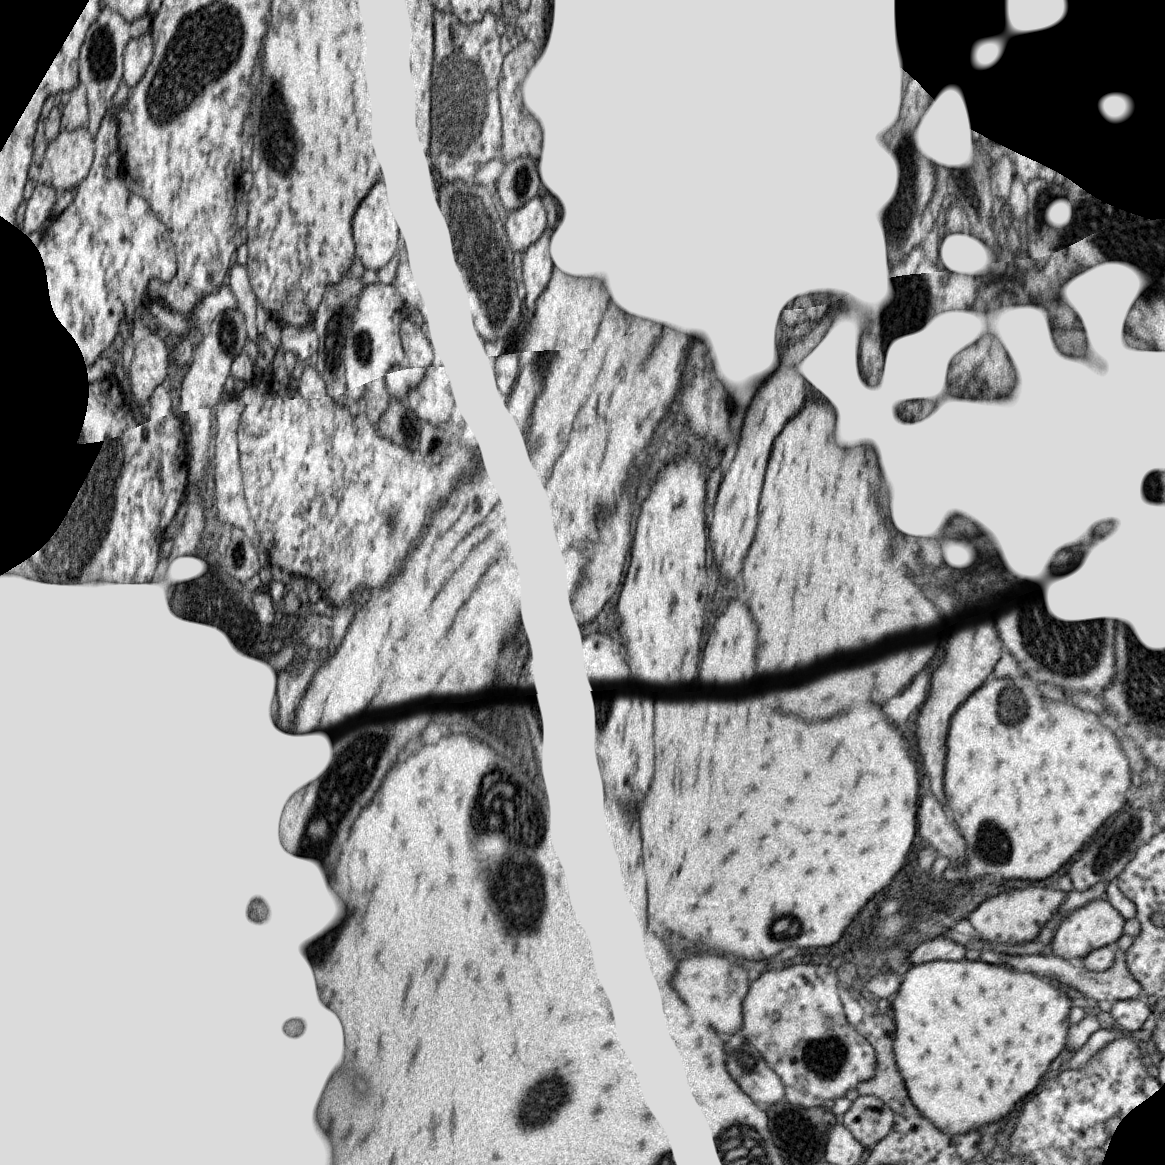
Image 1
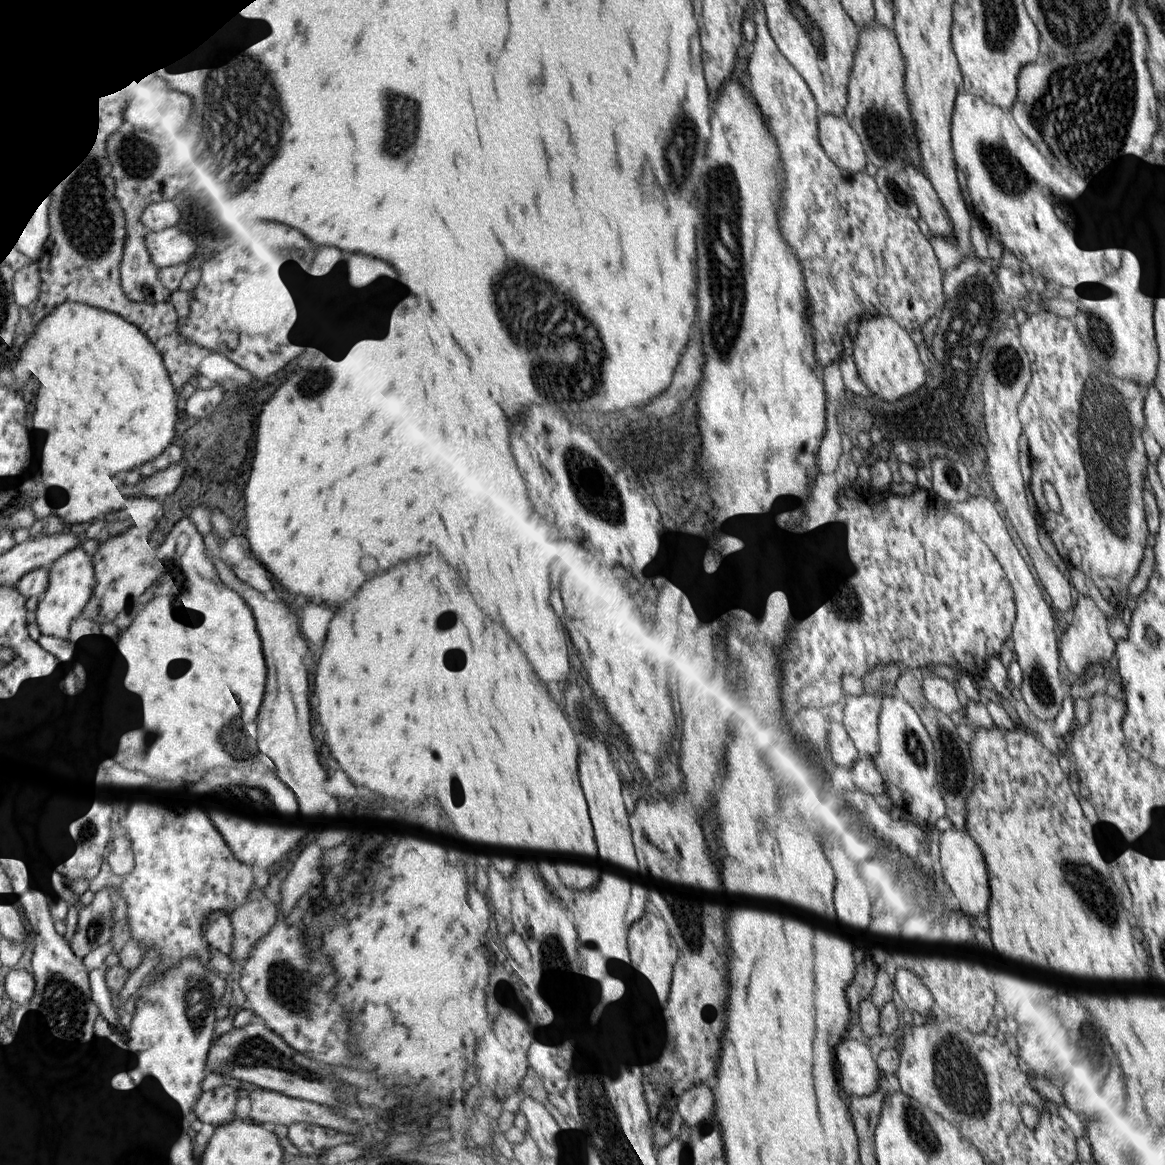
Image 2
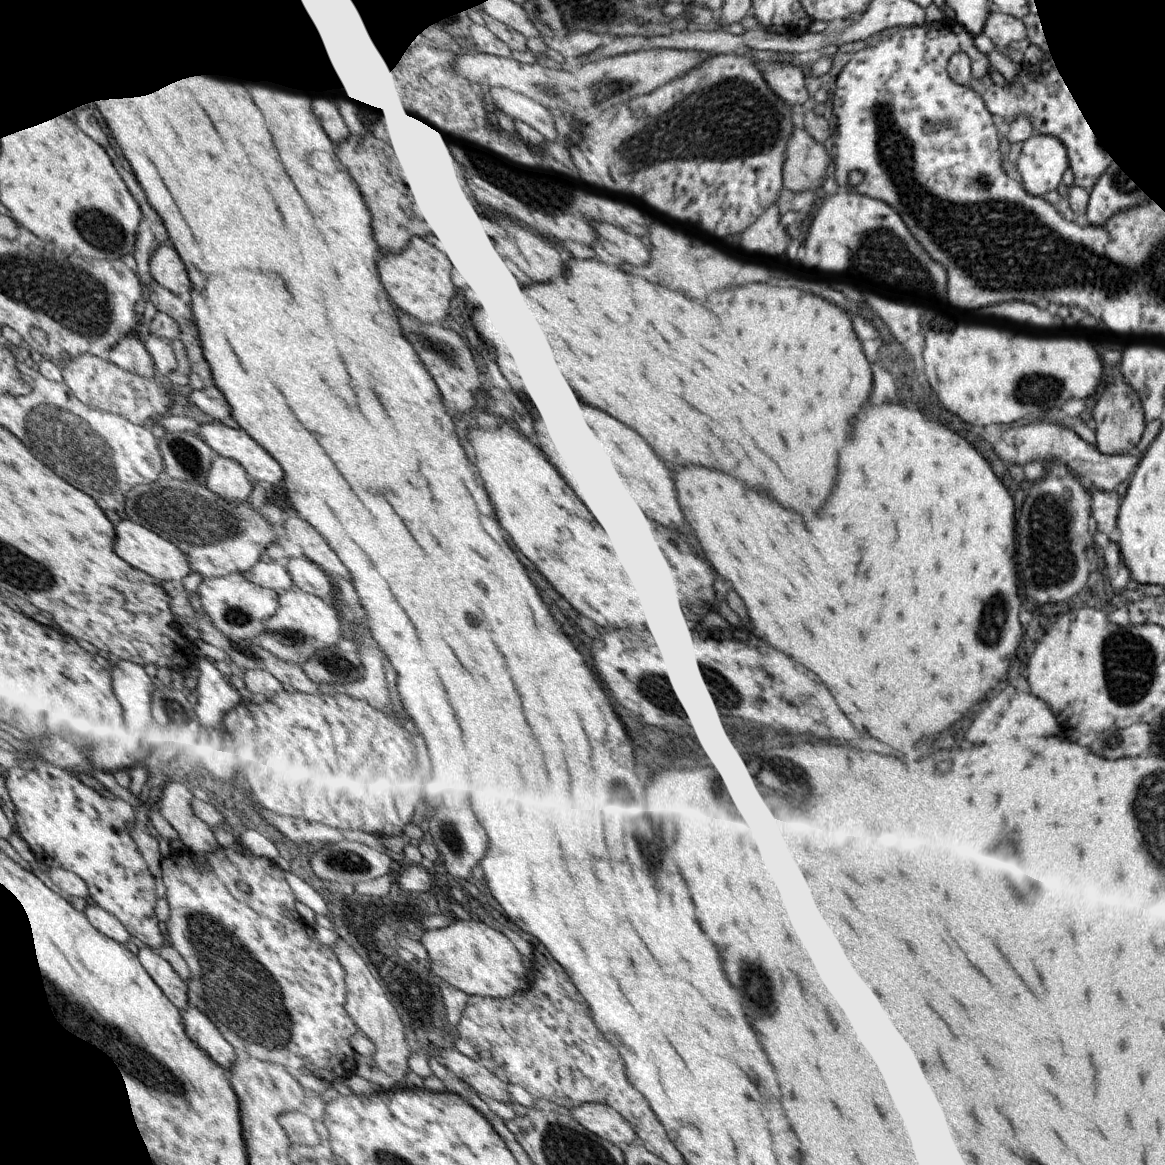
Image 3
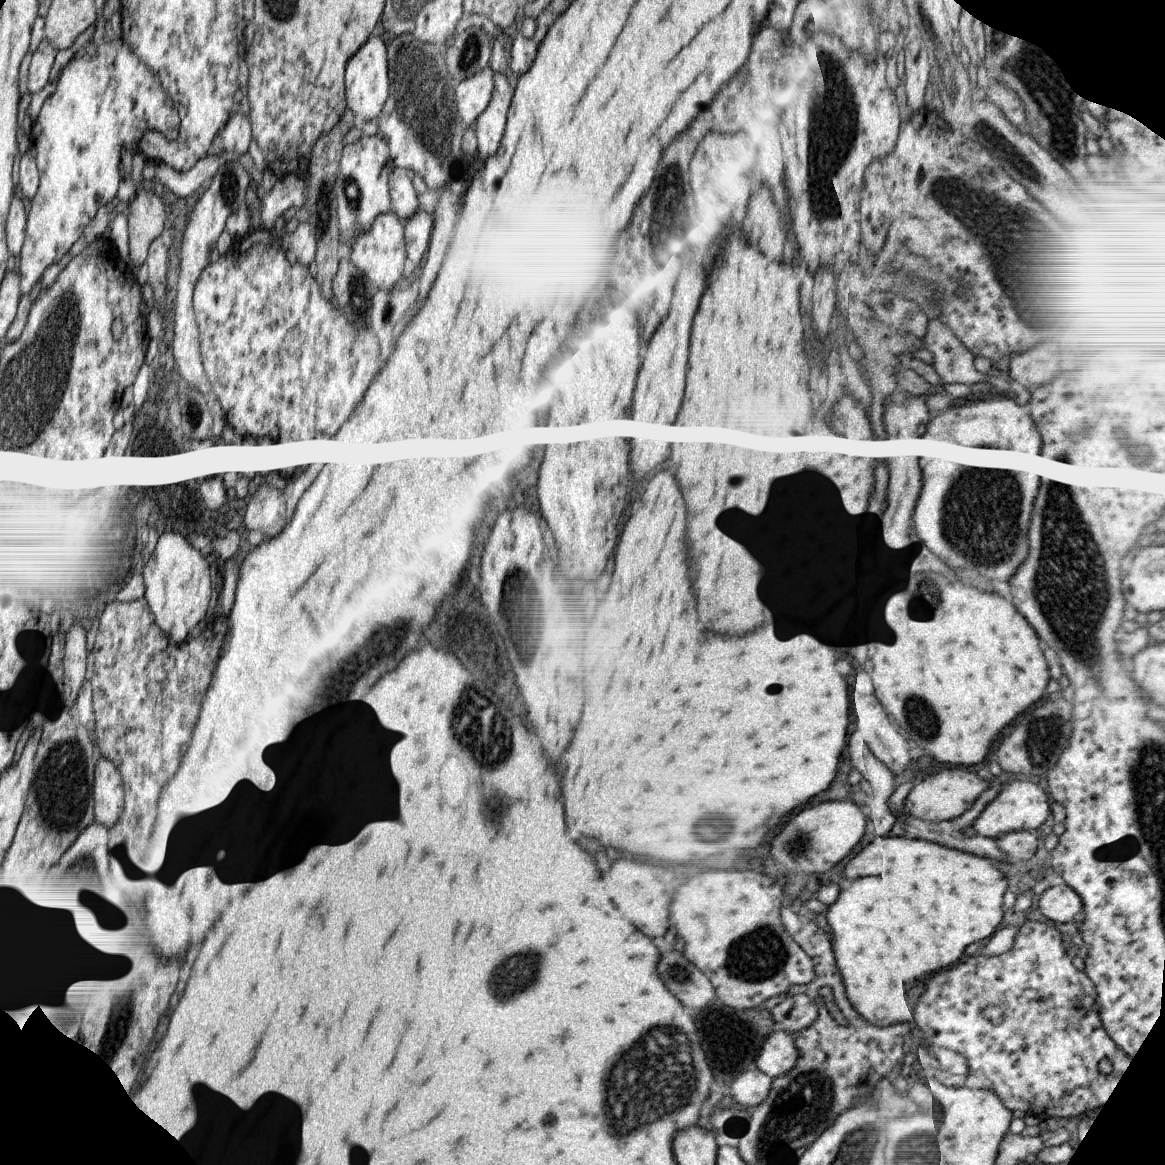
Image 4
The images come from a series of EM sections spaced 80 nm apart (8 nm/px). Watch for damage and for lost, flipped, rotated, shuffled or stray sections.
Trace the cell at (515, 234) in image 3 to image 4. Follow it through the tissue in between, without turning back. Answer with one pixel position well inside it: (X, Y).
(762, 225)

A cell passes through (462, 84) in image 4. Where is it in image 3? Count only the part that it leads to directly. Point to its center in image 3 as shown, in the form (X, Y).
(224, 479)

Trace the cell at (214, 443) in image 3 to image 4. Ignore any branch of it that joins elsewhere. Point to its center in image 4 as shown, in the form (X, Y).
(487, 127)

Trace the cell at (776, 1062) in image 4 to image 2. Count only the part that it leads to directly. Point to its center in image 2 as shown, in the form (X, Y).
(170, 247)

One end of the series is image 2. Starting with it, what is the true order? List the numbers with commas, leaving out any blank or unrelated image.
2, 1, 4, 3

